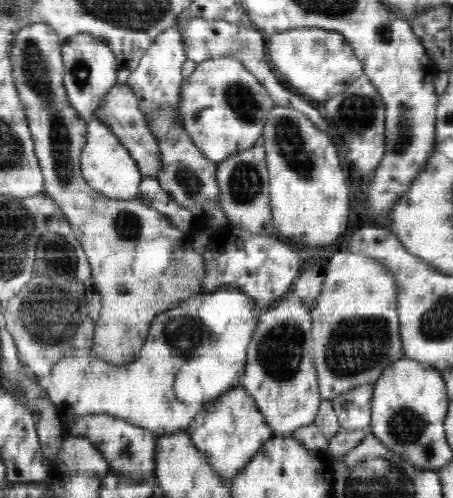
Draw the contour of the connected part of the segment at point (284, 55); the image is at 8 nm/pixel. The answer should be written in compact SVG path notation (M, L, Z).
M300 26L276 32L267 39L268 61L274 70L280 72L278 75L284 78L284 82L314 100L332 99L364 75L362 63L352 47L344 38L338 38L335 31Z

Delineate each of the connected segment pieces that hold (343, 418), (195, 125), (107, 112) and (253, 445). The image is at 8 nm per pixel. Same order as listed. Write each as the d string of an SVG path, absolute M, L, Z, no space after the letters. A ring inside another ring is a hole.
M374 383L362 384L331 400L341 429L366 429L371 424L373 390Z
M234 56L213 57L197 64L183 84L177 111L184 130L208 160L222 162L261 141L274 100Z
M114 85L110 92L104 96L104 100L95 108L102 116L104 124L111 125L111 131L122 141L123 147L127 148L131 157L139 165L139 171L143 177L156 177L162 171L162 156L160 156L160 139L158 135L150 128L146 116L140 110L140 103L137 103L136 94L132 87L125 85Z
M240 385L228 390L218 399L203 404L203 408L189 424L186 433L193 445L210 463L212 470L227 481L231 481L274 436L264 415L258 410L255 400Z

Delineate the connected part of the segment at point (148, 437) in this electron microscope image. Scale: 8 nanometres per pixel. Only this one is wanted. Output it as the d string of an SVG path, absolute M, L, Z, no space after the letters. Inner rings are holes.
M96 413L86 416L61 416L64 438L80 436L90 441L108 461L109 470L116 471L126 479L143 482L155 478L155 446L159 438L152 431L130 424L120 417Z

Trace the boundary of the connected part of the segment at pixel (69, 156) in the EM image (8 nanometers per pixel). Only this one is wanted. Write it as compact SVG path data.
M30 24L20 29L11 48L11 73L20 101L25 106L27 123L35 143L35 155L44 177L44 192L56 201L78 237L91 266L93 283L101 297L100 319L96 322L92 350L98 360L110 365L133 364L141 356L140 350L148 337L156 316L178 303L203 295L206 260L194 251L190 233L182 232L167 216L137 198L116 200L106 198L94 190L82 176L81 152L86 141L86 119L78 115L69 103L64 86L62 40L50 24Z

